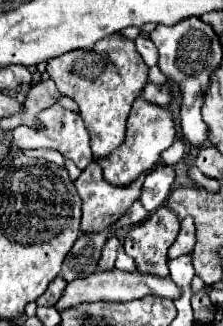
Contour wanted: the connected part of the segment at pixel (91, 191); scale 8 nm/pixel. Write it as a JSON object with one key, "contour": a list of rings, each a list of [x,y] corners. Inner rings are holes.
{"contour":[[[91,162],[91,164],[81,172],[81,176],[75,180],[75,186],[77,186],[77,190],[79,190],[79,196],[81,196],[81,200],[83,200],[81,232],[83,232],[83,234],[95,234],[95,232],[103,232],[105,228],[113,226],[113,224],[129,210],[129,206],[139,198],[143,178],[145,178],[145,174],[143,174],[137,182],[133,182],[133,186],[115,188],[115,186],[109,186],[109,184],[103,180],[103,174],[101,174],[101,168],[97,166],[97,162]]]}

